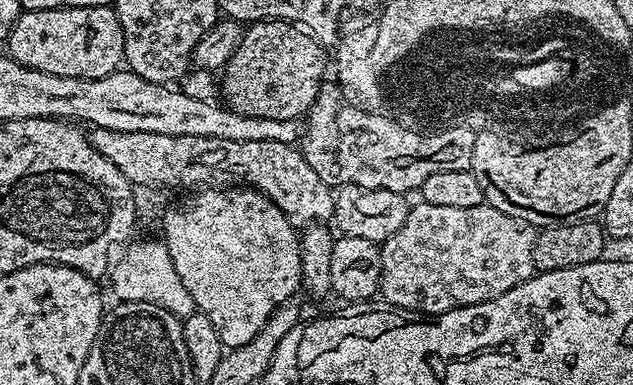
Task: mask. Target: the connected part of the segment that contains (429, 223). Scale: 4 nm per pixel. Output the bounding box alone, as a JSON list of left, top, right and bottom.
[379,202,537,318]

